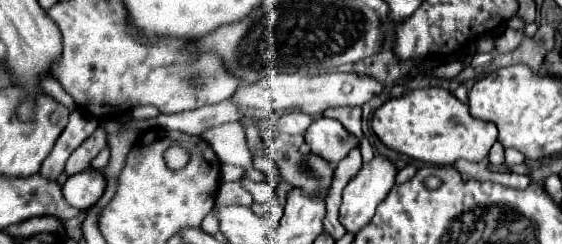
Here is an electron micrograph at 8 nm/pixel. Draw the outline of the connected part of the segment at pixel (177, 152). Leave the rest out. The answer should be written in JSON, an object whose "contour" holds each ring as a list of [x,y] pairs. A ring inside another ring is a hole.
{"contour":[[[172,146],[165,152],[165,161],[172,170],[181,169],[188,161],[188,152],[181,146]]]}

